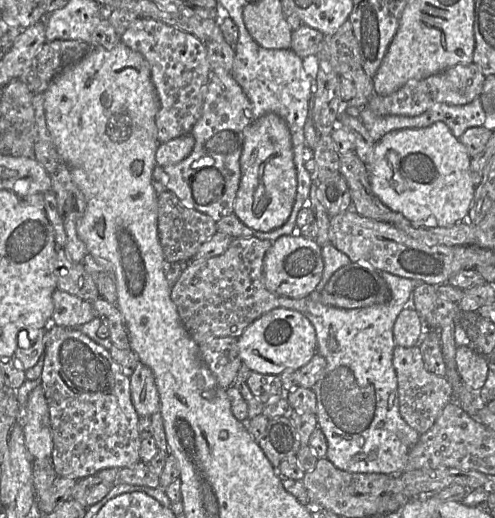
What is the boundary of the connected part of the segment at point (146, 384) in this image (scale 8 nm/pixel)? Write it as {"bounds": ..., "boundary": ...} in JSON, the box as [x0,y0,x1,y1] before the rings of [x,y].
{"bounds":[130,361,161,417],"boundary":[[[140,361],[130,376],[130,391],[133,406],[139,416],[151,417],[161,410],[154,374]]]}

